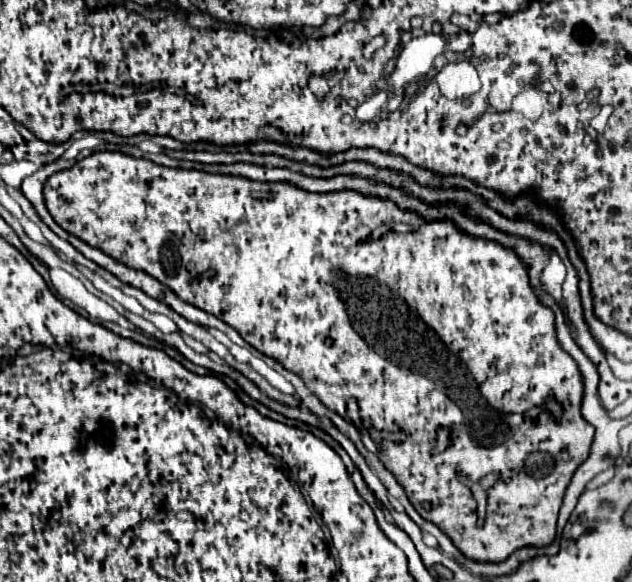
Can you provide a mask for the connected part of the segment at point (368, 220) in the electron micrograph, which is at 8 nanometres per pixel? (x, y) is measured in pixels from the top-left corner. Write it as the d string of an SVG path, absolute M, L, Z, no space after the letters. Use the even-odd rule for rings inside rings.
M94 152L88 158L76 162L72 168L52 174L44 184L44 200L56 224L68 234L82 238L86 244L102 250L104 254L110 254L112 258L118 258L118 262L134 270L142 270L152 278L158 278L158 282L174 290L174 294L178 294L178 298L182 298L184 302L190 302L192 306L198 306L200 310L206 310L226 324L234 326L234 330L238 330L238 334L242 334L242 338L250 346L274 358L286 370L298 374L306 382L308 390L332 412L346 416L348 398L356 398L360 416L366 424L374 426L376 430L408 434L404 442L380 442L378 458L382 458L382 464L394 474L394 478L398 478L398 484L406 490L408 500L418 510L418 514L422 514L422 518L426 518L428 522L434 522L468 558L476 562L504 562L514 550L520 550L522 546L548 546L556 538L556 520L566 486L570 484L574 470L578 470L578 466L590 456L594 426L590 426L580 416L582 374L578 370L578 364L574 362L574 358L570 358L570 354L562 350L562 346L558 346L558 338L554 338L554 312L548 306L540 304L530 284L528 264L524 264L524 260L512 248L506 248L494 240L474 238L468 232L460 230L448 218L428 222L418 212L402 210L388 198L364 196L356 190L314 194L290 182L274 182L264 186L240 176L166 168L152 160L134 158L122 152ZM264 192L268 192L268 198L258 198L258 194ZM174 248L178 250L180 258L174 258ZM432 330L444 346L432 346ZM548 398L554 398L562 406L560 422L556 422L552 410L544 408L544 402ZM534 408L538 408L540 412L536 416L530 416ZM440 426L448 428L448 446L442 452L436 452L436 434ZM458 472L476 482L486 474L500 476L500 480L488 490L488 510L484 524L478 524L476 502L470 488L462 488Z

